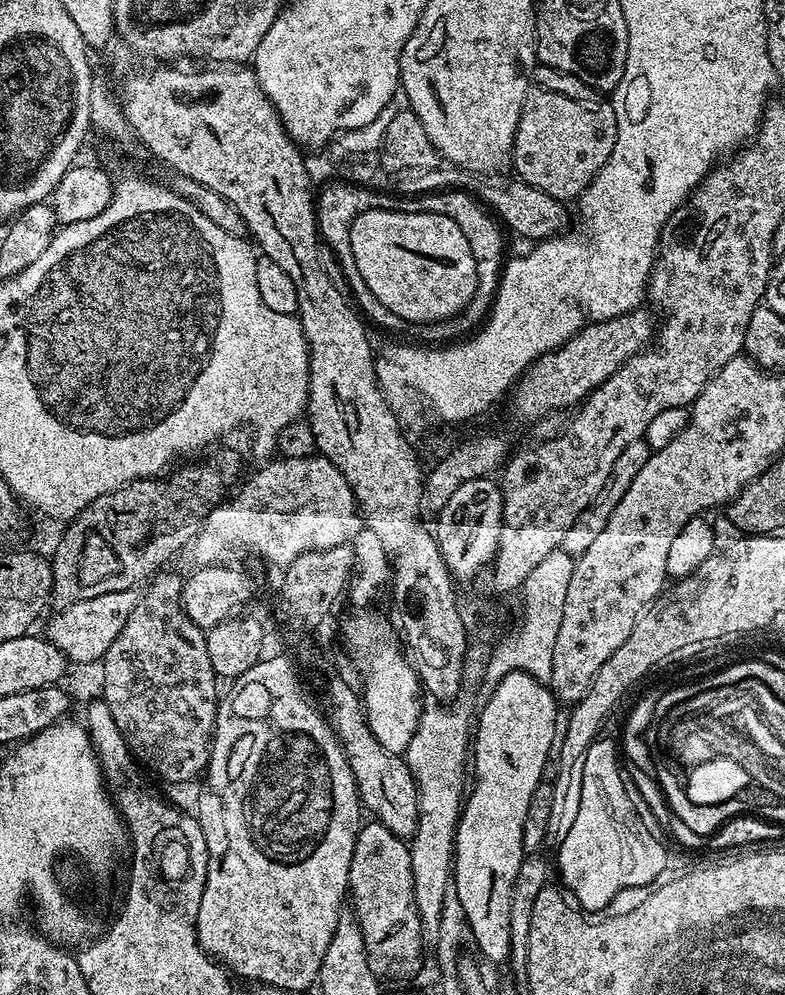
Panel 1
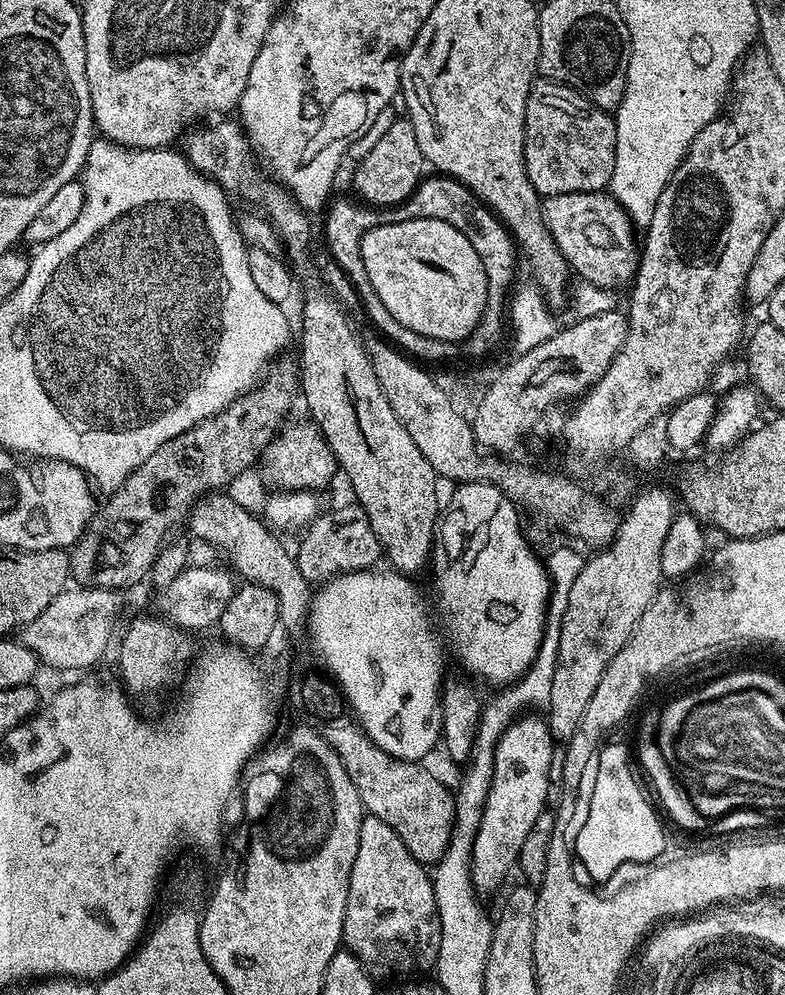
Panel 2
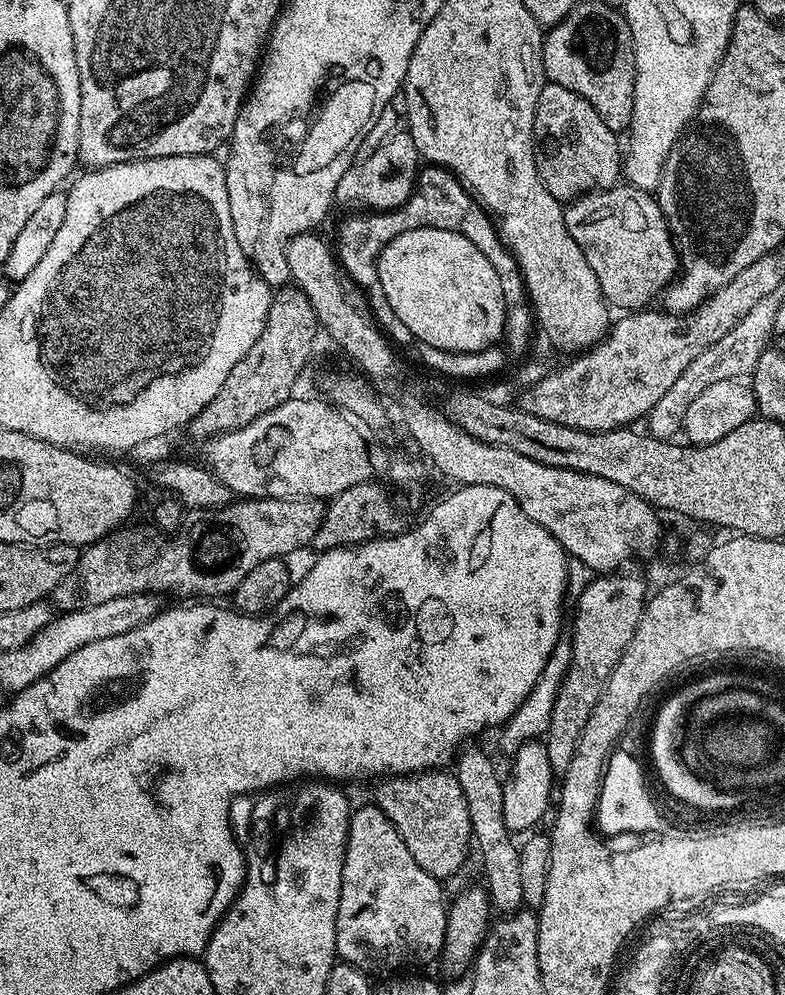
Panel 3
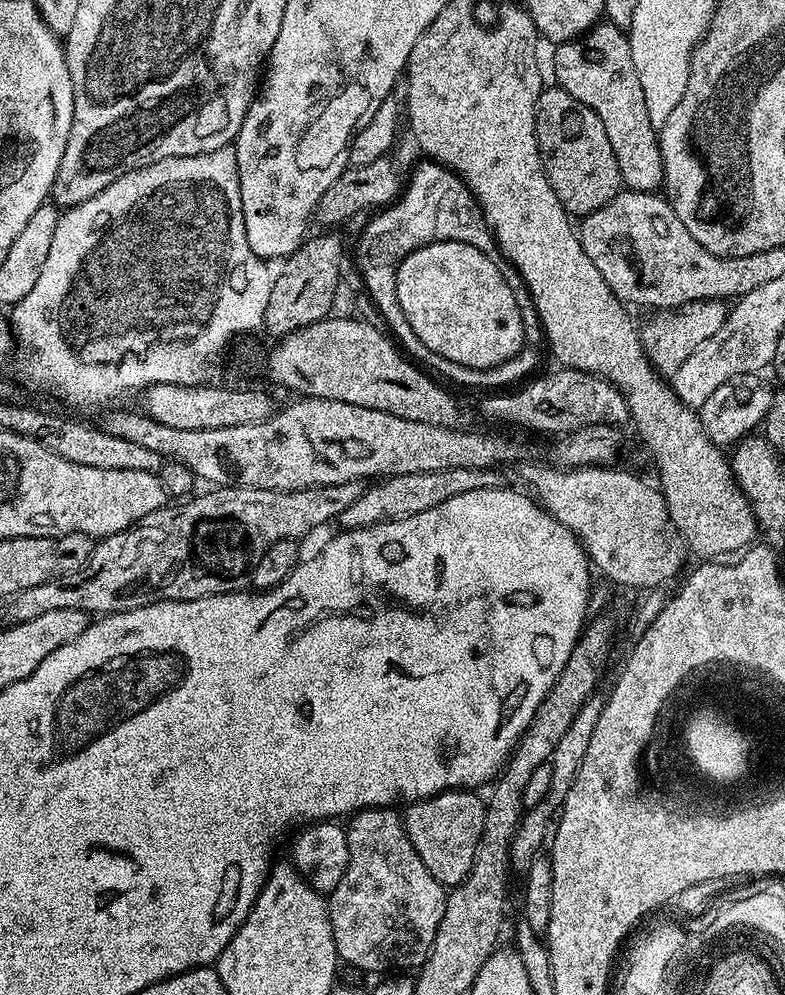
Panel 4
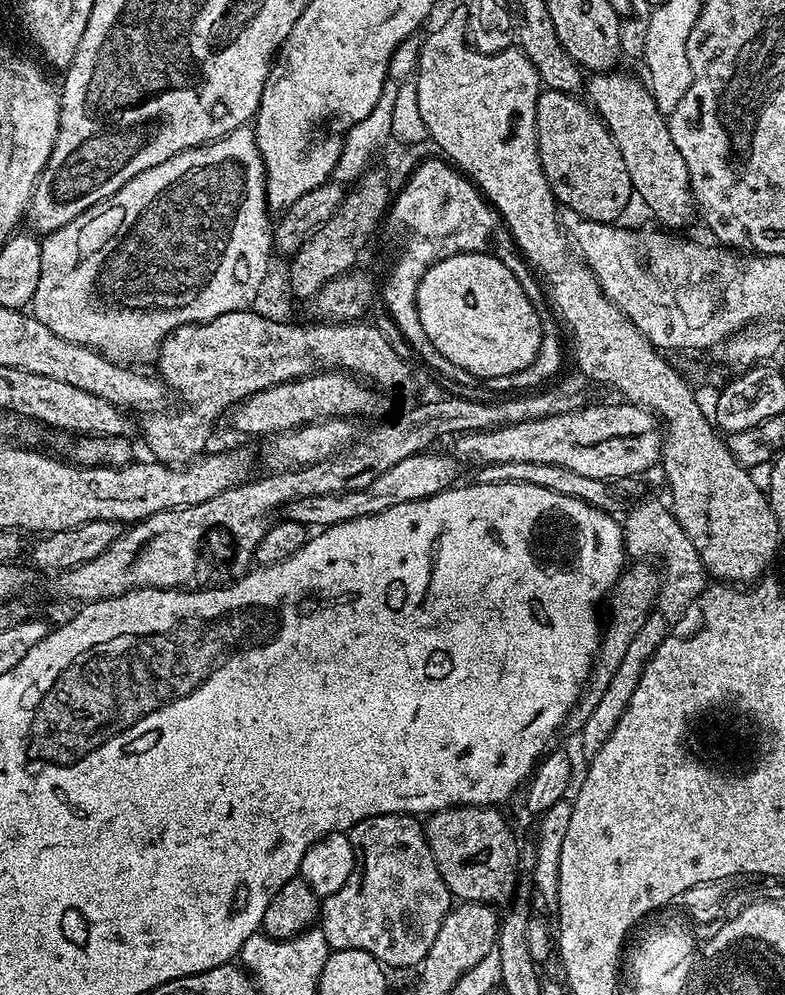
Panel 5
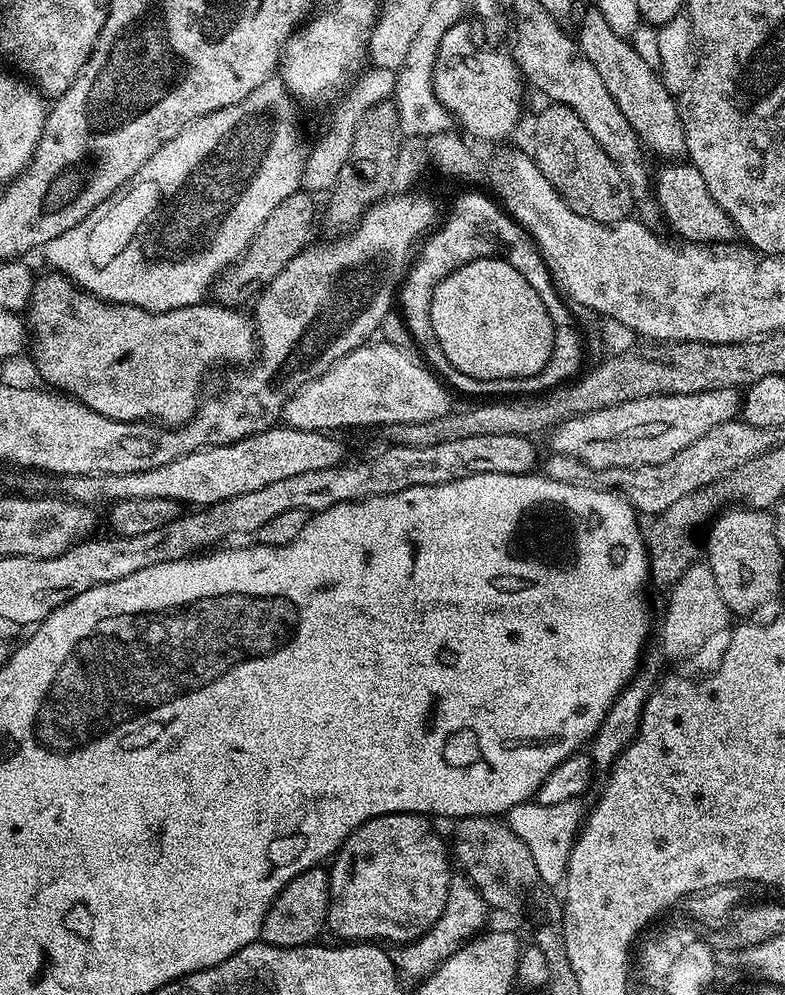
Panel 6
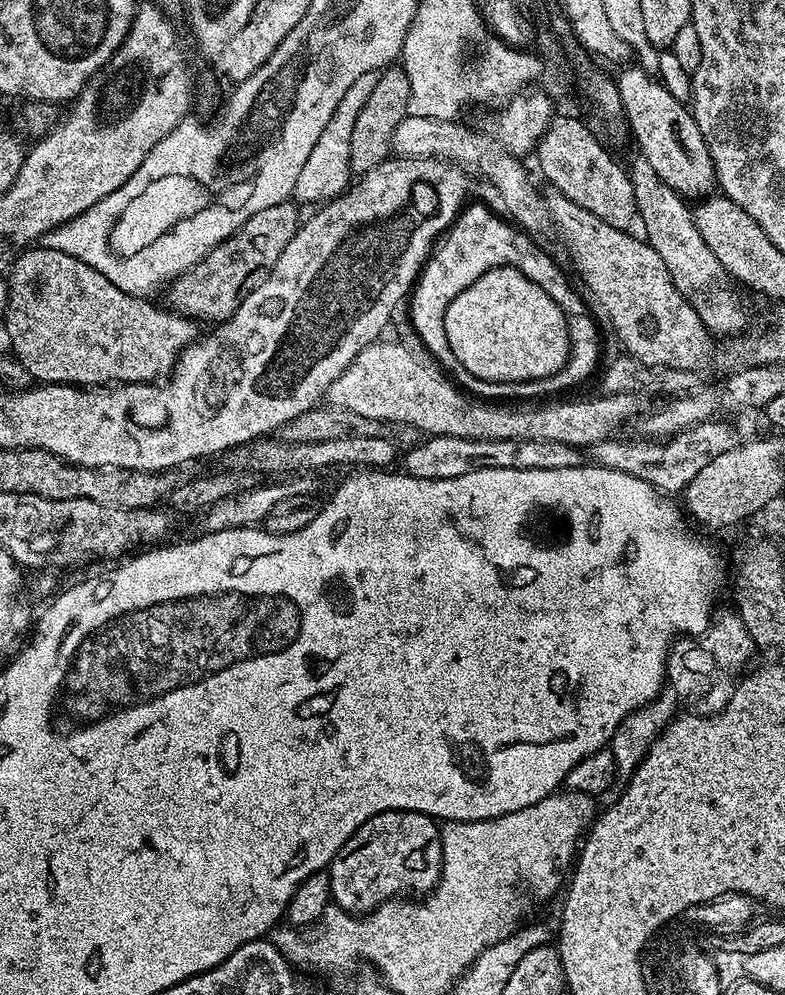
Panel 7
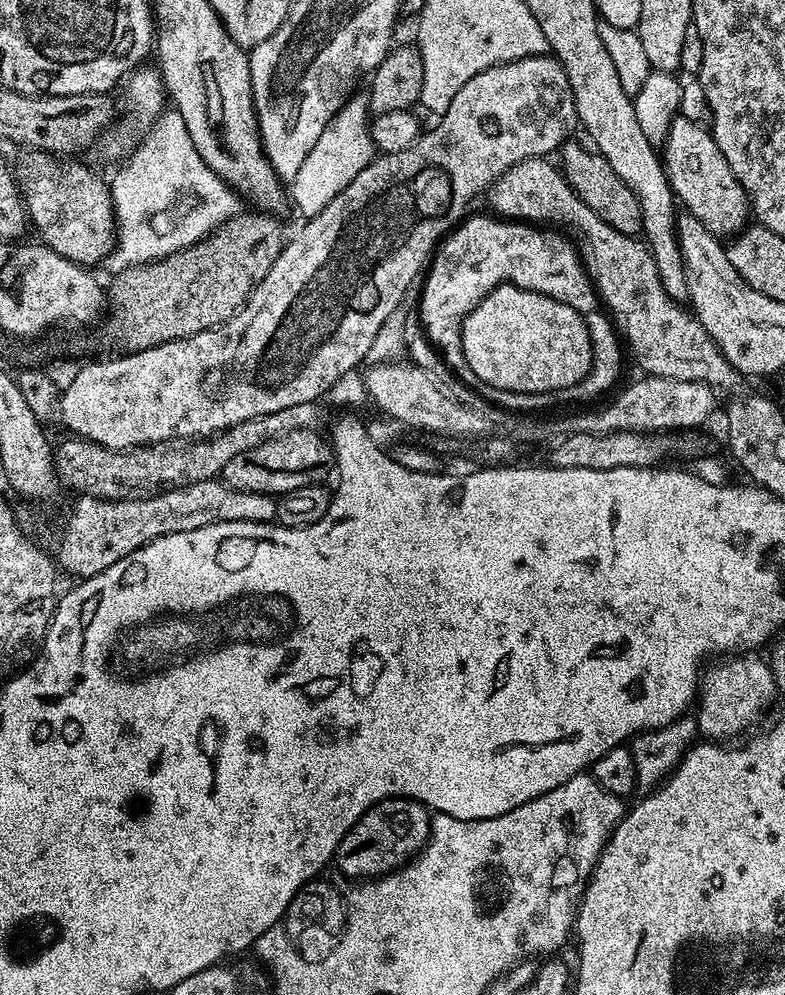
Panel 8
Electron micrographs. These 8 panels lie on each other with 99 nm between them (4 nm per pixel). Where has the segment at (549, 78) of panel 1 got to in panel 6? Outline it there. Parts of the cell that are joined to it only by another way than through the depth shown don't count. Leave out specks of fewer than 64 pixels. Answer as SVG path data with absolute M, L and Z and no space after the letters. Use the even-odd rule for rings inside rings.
M549 103L547 107L536 116L530 148L530 155L536 161L538 170L546 176L546 182L558 190L558 194L579 216L599 224L629 219L634 212L634 201L626 178L610 154L594 142L590 130L586 130L574 110L556 103Z

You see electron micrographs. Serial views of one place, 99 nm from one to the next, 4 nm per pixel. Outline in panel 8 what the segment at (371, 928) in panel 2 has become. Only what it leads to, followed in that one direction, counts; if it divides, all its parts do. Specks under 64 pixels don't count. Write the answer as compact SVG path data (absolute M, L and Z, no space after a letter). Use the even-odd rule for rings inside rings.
M392 796L389 800L383 800L370 806L370 810L366 810L366 814L362 814L362 818L358 818L358 822L354 822L354 826L346 834L346 838L342 838L342 842L336 848L334 868L336 864L337 870L341 872L339 875L351 881L363 882L369 878L384 876L408 863L428 843L431 835L432 821L429 809L418 803L417 800L411 800L405 796Z

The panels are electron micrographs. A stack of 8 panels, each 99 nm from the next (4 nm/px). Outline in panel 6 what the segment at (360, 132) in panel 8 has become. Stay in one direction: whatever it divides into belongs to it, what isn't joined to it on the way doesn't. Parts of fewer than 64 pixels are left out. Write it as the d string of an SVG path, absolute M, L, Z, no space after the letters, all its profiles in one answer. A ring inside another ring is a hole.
M368 66L361 71L351 87L343 93L339 103L331 109L331 111L333 110L332 117L329 118L324 133L317 138L316 145L312 150L310 148L305 155L302 184L307 191L321 194L320 192L327 193L332 189L334 182L338 182L338 173L341 172L342 166L350 154L350 146L354 146L354 130L358 130L358 122L362 122L362 114L366 114L366 110L370 110L370 106L389 99L395 91L395 68Z

